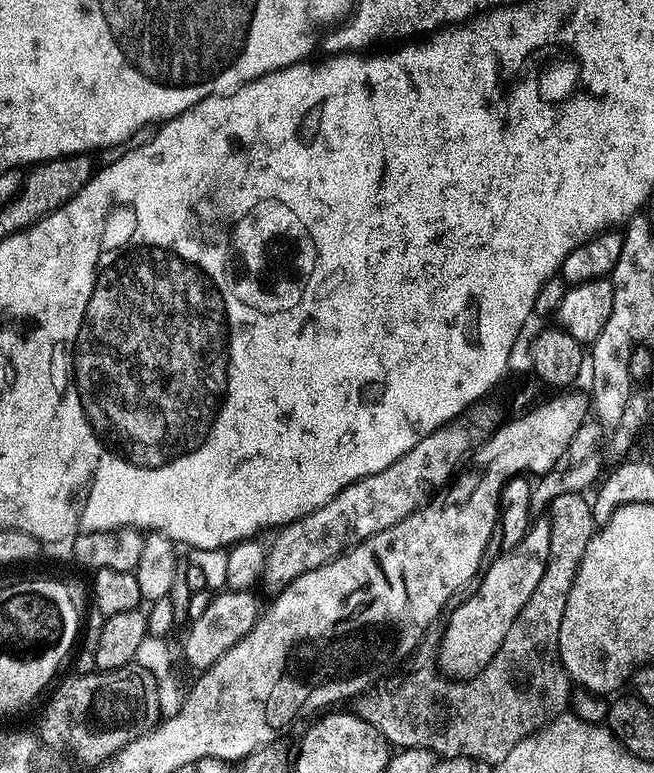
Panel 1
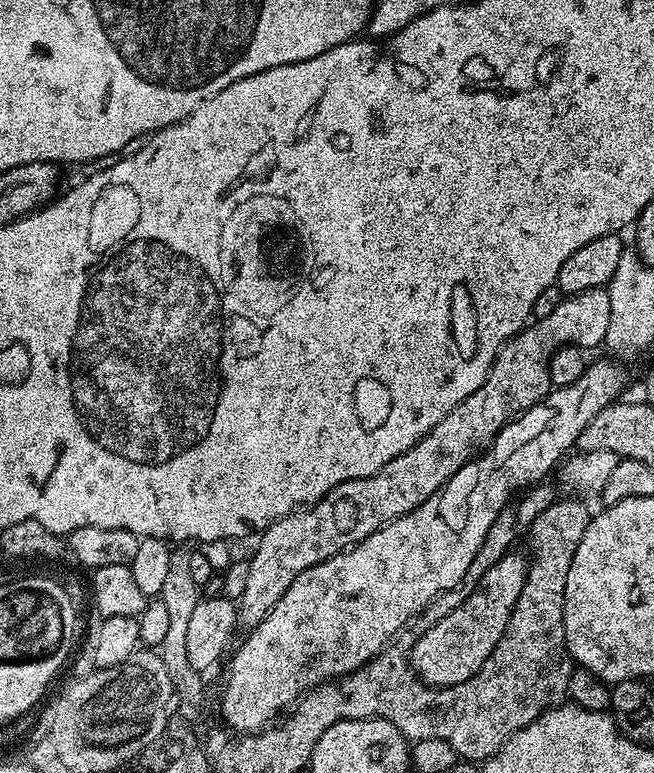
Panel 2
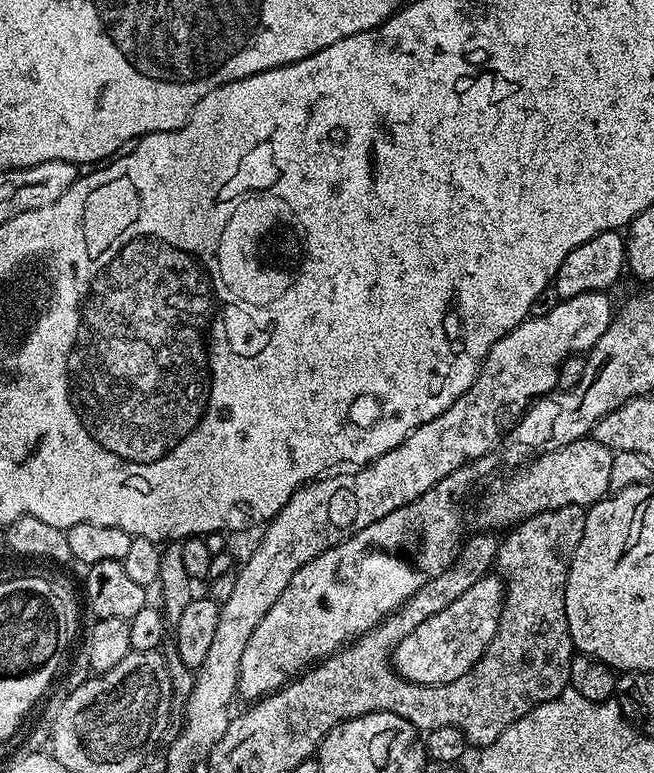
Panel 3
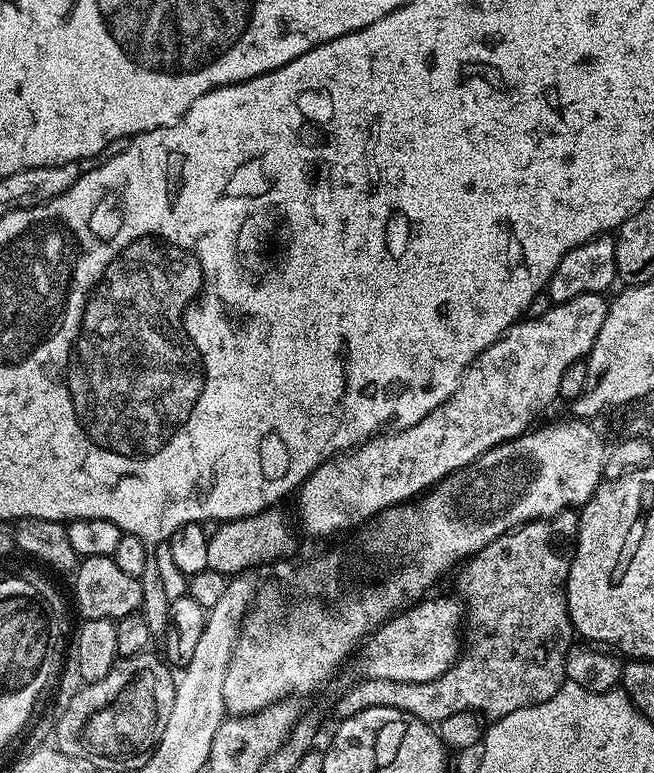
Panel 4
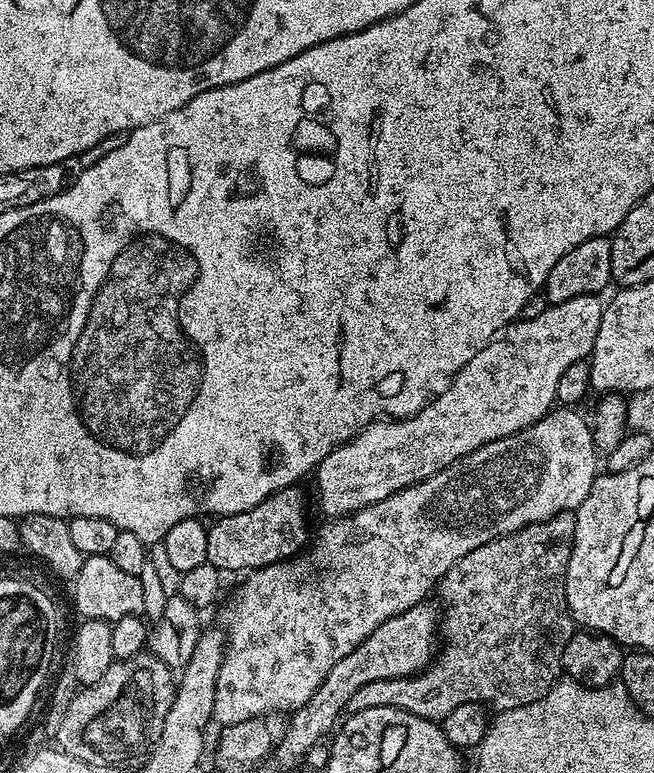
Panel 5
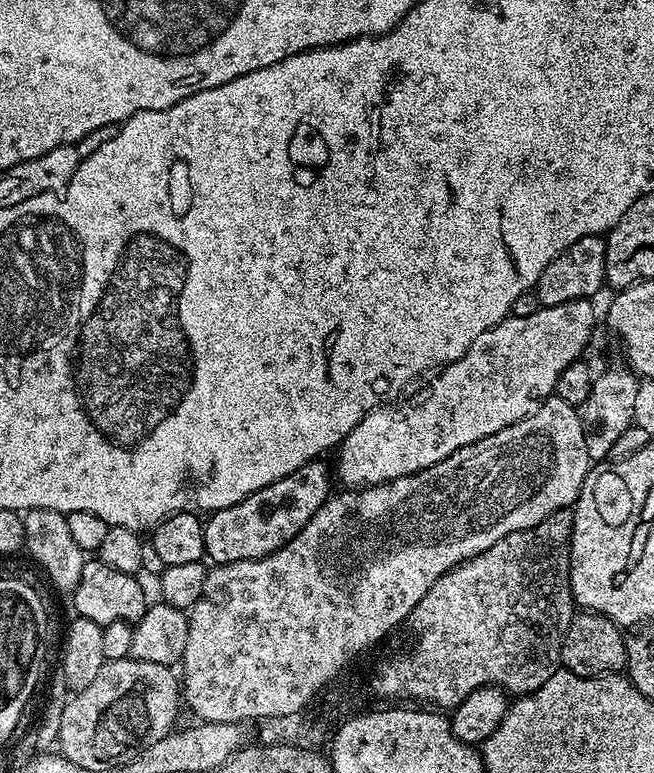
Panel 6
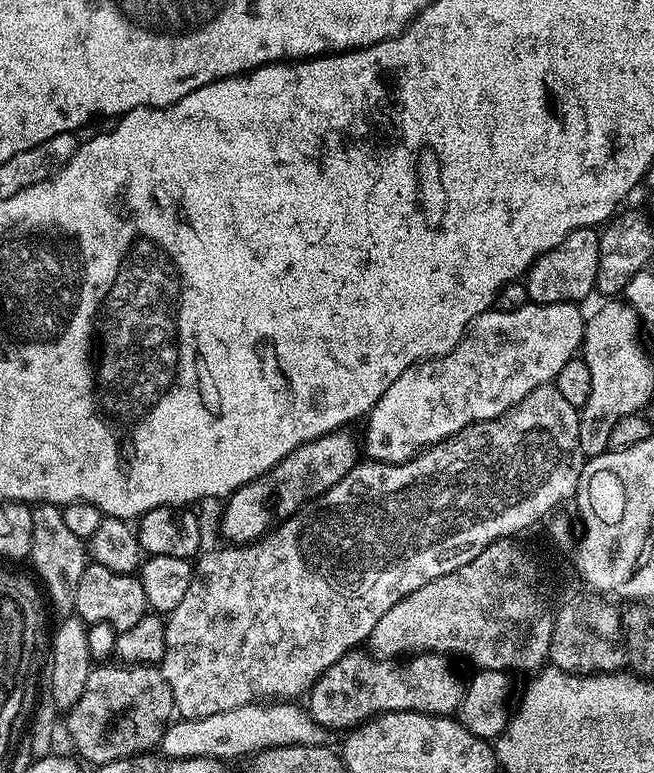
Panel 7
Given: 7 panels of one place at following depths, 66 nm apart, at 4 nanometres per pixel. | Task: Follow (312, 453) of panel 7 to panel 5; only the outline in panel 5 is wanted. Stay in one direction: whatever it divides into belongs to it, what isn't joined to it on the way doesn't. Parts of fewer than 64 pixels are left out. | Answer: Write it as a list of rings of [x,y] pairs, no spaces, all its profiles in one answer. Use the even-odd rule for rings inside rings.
[[[299,485],[284,487],[250,510],[219,517],[208,528],[208,563],[226,574],[243,573],[295,557],[308,540],[306,496],[302,489]]]

